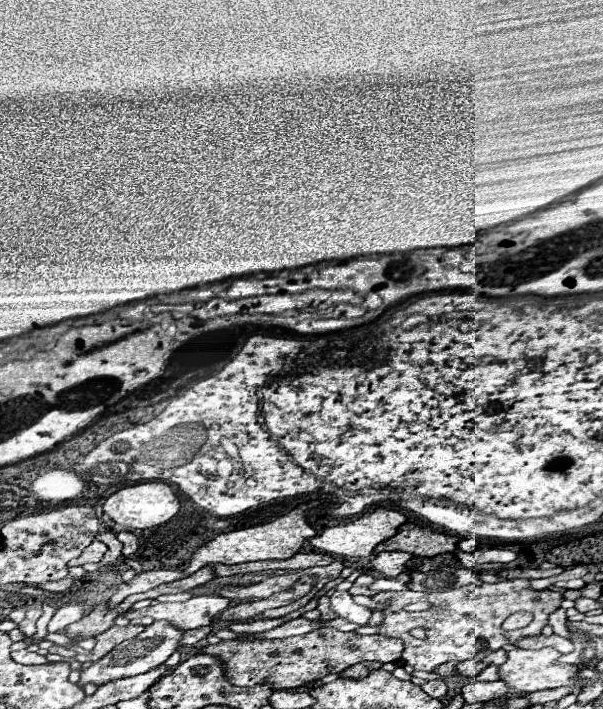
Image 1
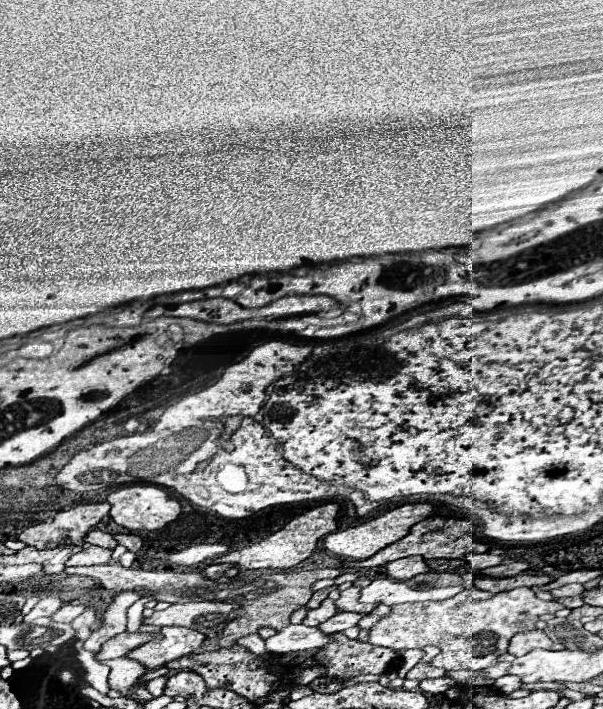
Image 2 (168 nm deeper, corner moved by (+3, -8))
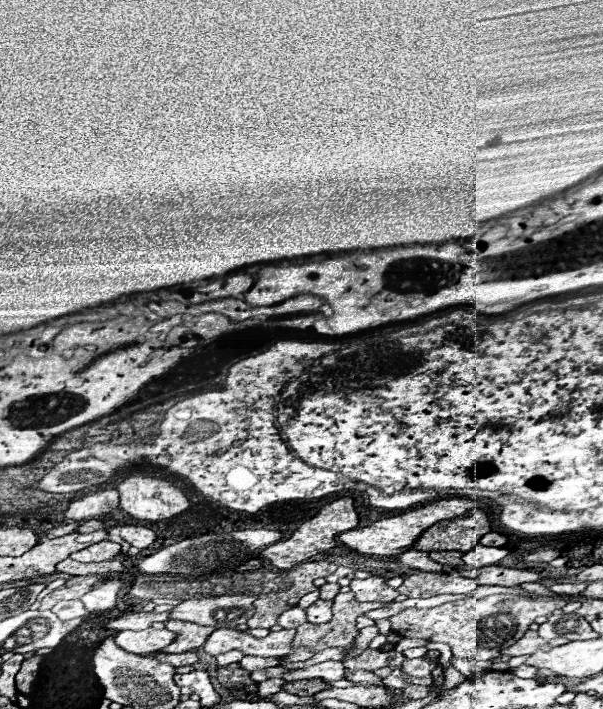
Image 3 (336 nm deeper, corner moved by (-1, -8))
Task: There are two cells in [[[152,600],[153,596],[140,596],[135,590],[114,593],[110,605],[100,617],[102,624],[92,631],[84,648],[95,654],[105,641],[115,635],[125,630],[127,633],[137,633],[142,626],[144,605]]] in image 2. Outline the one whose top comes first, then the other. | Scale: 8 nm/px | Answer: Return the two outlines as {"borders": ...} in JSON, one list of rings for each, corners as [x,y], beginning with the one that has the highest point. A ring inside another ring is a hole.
{"borders":[[[[135,590],[114,593],[110,605],[106,607],[102,617],[100,617],[102,624],[98,629],[92,631],[88,640],[84,643],[84,648],[95,654],[105,641],[123,633],[127,627],[126,610],[138,601],[139,597],[139,592],[135,592]]],[[[151,595],[140,596],[138,601],[136,601],[133,605],[130,605],[130,607],[128,607],[128,609],[126,610],[127,627],[125,629],[127,633],[137,633],[141,629],[144,605],[152,600],[154,600],[154,598]]]]}

